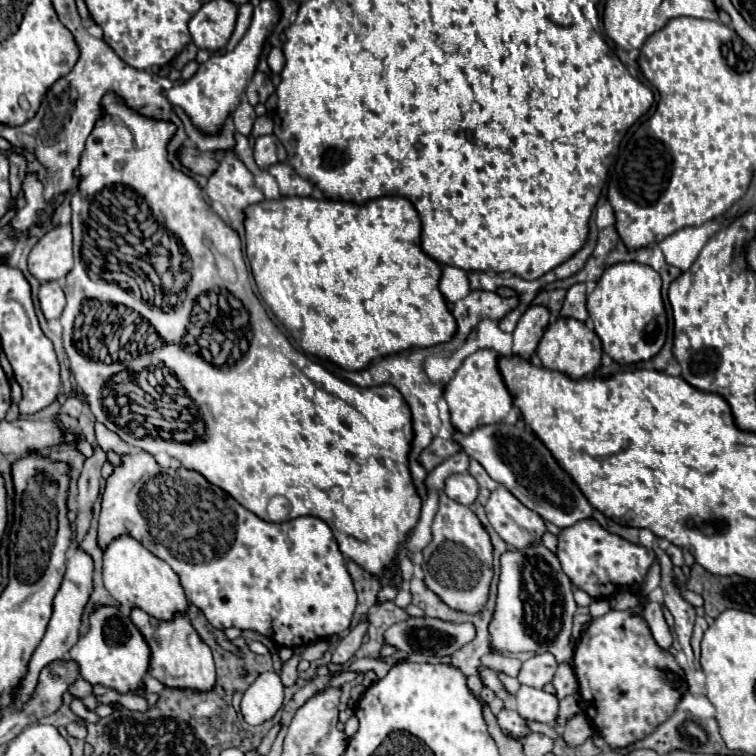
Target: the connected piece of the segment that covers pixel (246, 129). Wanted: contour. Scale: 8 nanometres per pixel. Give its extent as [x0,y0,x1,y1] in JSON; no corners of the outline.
[232,99,256,135]

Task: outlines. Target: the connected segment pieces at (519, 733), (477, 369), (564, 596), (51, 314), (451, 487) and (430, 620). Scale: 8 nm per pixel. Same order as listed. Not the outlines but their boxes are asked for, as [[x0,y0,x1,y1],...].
[[498,709,530,737],[444,349,514,433],[490,545,576,663],[38,281,66,321],[444,473,478,505],[384,617,476,657]]

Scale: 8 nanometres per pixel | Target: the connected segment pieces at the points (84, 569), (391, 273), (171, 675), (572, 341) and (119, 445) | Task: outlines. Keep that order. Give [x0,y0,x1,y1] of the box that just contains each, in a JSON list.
[[16,549,94,699],[246,197,456,371],[132,609,216,693],[536,317,602,379],[94,421,132,455]]

